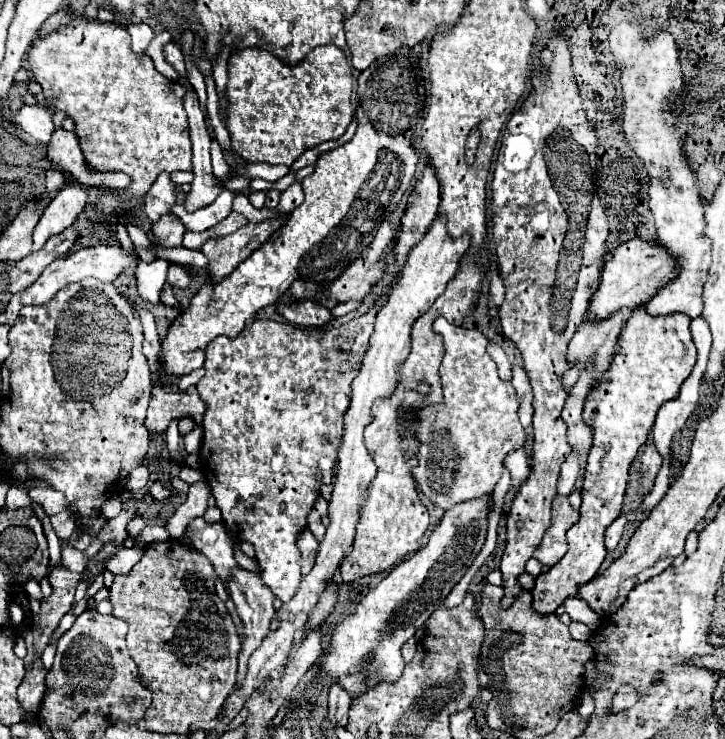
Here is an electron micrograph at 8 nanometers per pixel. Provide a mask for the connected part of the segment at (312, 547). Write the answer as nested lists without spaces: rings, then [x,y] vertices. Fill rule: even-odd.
[[[304,529],[298,536],[296,543],[304,559],[310,559],[318,551],[318,539],[312,535],[310,529]]]

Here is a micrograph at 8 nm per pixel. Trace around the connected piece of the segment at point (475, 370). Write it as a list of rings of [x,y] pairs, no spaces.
[[[438,317],[434,321],[434,331],[440,333],[444,339],[444,359],[440,365],[444,403],[434,407],[424,407],[418,413],[416,433],[420,439],[420,451],[416,453],[418,467],[412,469],[412,475],[420,491],[434,505],[442,509],[452,509],[458,503],[490,495],[504,471],[502,465],[504,455],[524,447],[526,441],[524,441],[524,427],[516,415],[518,409],[516,391],[508,381],[502,381],[498,377],[496,363],[486,353],[488,339],[478,329],[464,329],[464,327],[450,325],[444,317]]]

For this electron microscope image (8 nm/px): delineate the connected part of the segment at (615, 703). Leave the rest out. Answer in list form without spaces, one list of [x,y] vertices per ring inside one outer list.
[[[622,685],[622,689],[618,689],[618,693],[614,693],[610,713],[630,709],[636,701],[638,701],[638,691],[632,685]]]

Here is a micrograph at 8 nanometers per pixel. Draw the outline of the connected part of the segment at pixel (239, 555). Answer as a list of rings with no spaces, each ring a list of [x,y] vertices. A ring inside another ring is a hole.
[[[238,543],[234,545],[234,559],[238,559],[238,565],[240,565],[242,569],[246,569],[246,571],[254,571],[254,573],[260,572],[258,563],[256,563],[254,559],[246,557],[246,555],[240,551],[240,545],[238,545]]]

